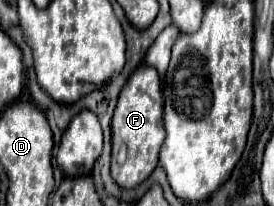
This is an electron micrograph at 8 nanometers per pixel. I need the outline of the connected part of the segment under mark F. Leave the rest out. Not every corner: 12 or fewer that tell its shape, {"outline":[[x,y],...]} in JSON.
{"outline":[[139,65],[111,121],[111,177],[133,189],[165,141],[159,73]]}

